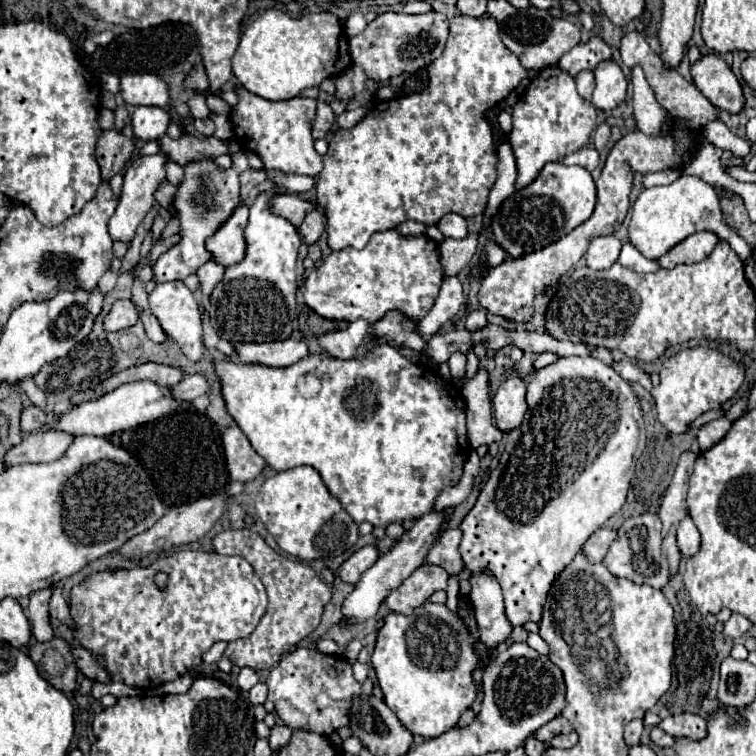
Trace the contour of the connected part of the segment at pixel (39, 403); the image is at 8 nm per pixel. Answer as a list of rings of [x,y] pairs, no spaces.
[[[28,377],[28,379],[22,379],[22,381],[20,381],[20,387],[28,393],[30,401],[32,401],[36,407],[42,407],[42,409],[46,407],[46,397],[44,397],[44,393],[42,393],[34,383],[32,383],[30,377]]]

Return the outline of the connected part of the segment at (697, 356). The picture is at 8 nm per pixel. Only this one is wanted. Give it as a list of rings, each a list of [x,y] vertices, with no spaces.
[[[710,347],[682,349],[678,355],[670,357],[664,363],[660,371],[660,383],[656,389],[652,389],[658,421],[670,433],[682,433],[704,411],[718,409],[726,401],[736,399],[742,383],[744,383],[744,367],[740,367],[730,357],[718,353],[716,349]]]

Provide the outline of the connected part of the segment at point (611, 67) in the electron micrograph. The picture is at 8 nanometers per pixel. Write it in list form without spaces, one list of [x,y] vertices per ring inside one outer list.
[[[602,61],[596,69],[596,89],[592,93],[592,105],[602,111],[616,109],[626,99],[628,81],[614,61]]]

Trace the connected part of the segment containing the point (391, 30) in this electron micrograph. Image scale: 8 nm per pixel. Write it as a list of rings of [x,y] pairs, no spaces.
[[[382,13],[368,27],[350,39],[350,55],[354,65],[364,69],[368,79],[388,81],[390,77],[416,71],[430,65],[444,51],[448,39],[448,19],[442,13],[406,15],[406,13]]]

